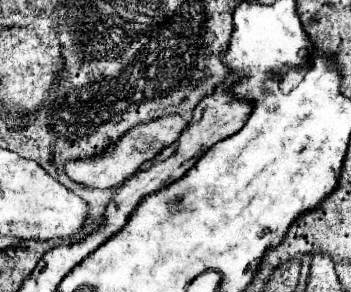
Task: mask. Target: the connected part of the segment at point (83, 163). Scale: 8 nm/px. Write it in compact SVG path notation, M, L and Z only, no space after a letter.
M162 116L160 120L150 120L148 124L130 128L126 134L122 134L122 138L118 138L118 142L110 144L102 154L96 154L92 158L84 158L84 160L70 160L68 164L64 164L64 170L70 180L74 180L82 186L100 188L100 190L116 188L126 178L130 178L144 162L152 160L160 150L174 144L178 140L178 136L182 134L184 126L186 126L186 122L182 116Z

